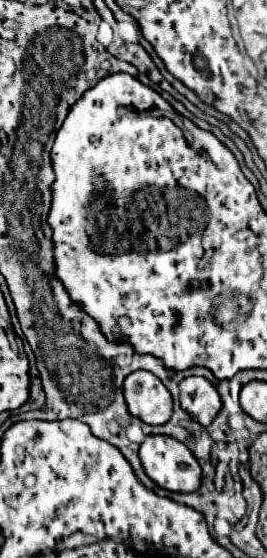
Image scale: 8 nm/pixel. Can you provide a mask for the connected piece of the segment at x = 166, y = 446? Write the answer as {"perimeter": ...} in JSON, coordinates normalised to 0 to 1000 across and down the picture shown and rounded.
{"perimeter":[[[543,781],[543,789],[521,799],[521,824],[536,832],[543,849],[588,871],[603,871],[618,878],[640,878],[640,882],[693,882],[693,885],[745,878],[753,835],[685,792],[670,792],[640,781]]]}

